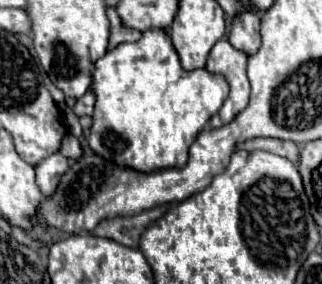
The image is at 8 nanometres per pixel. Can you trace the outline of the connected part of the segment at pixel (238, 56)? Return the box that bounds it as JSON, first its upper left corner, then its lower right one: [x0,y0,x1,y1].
[207,39,249,127]

